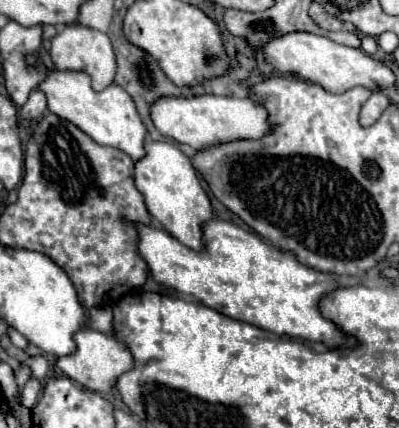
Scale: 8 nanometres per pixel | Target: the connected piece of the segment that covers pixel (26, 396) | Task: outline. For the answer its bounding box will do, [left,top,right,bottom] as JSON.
[21,380,41,408]

